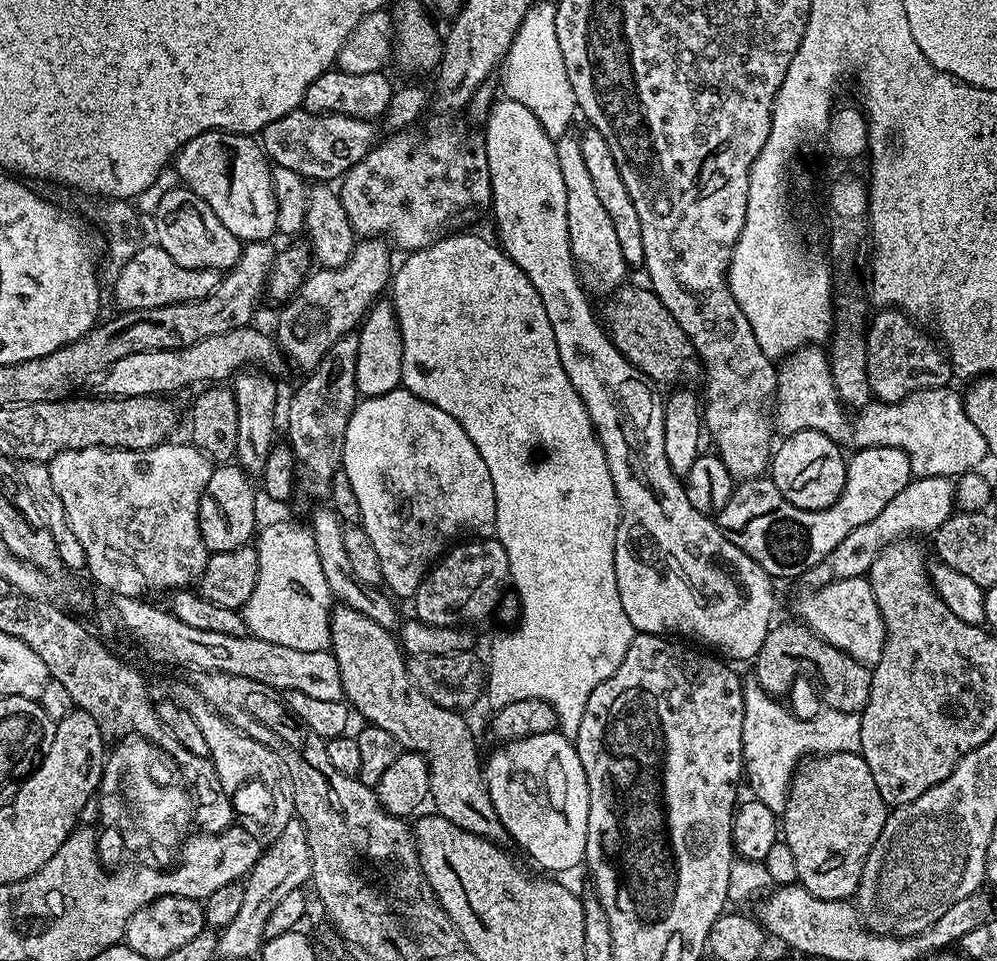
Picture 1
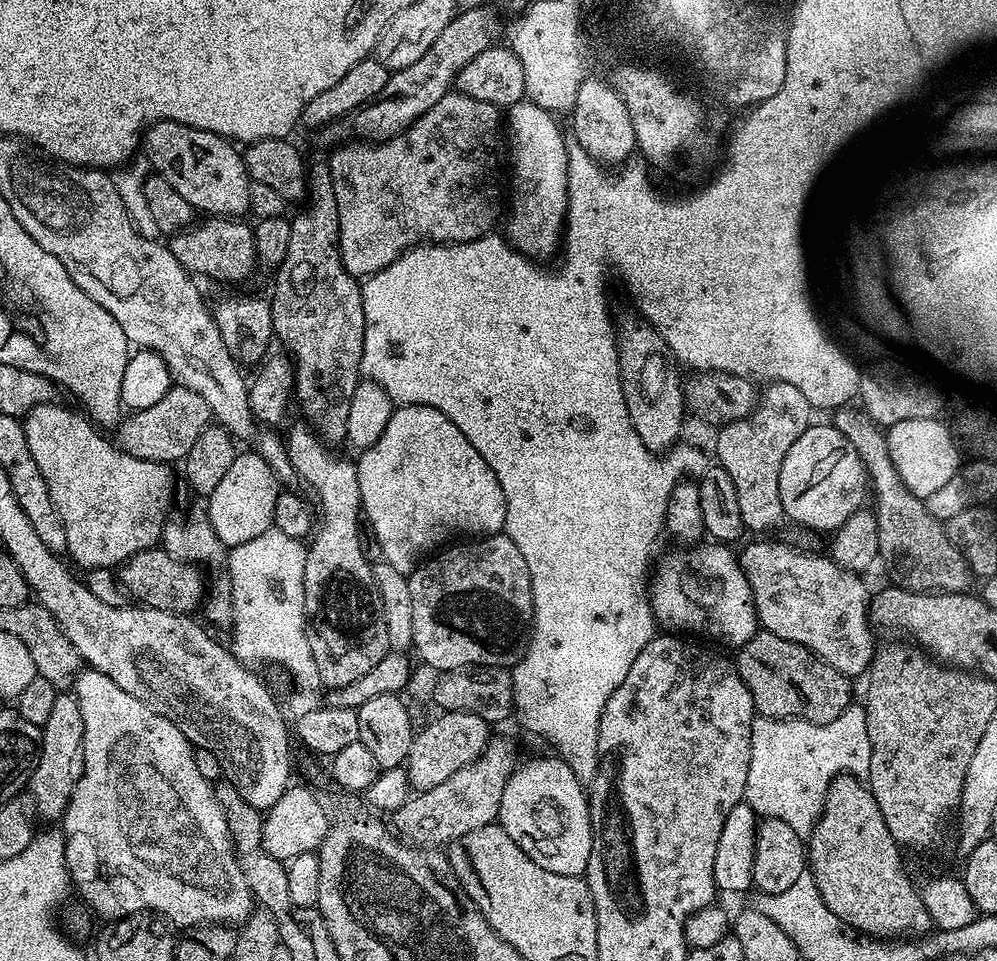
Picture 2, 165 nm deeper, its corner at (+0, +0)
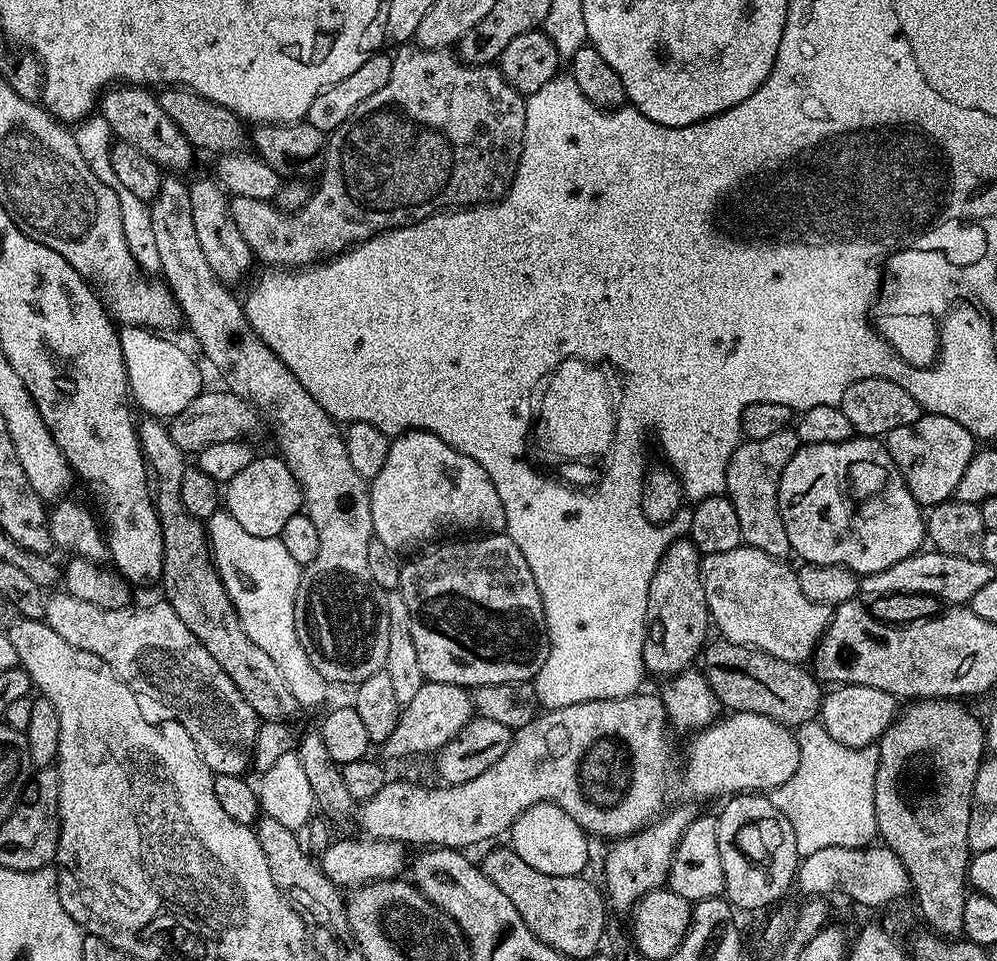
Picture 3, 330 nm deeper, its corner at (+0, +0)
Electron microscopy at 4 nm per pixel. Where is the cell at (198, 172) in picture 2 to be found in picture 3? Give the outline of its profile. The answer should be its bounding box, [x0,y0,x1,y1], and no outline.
[98,86,194,173]

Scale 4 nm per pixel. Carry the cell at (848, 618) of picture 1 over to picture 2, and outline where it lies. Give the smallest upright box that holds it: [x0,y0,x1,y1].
[738,538,874,678]

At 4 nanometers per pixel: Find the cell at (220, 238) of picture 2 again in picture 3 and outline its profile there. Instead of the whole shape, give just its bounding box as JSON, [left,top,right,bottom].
[231,42,526,270]

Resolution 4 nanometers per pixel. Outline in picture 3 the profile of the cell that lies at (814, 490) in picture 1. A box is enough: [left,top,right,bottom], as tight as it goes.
[778,438,926,578]

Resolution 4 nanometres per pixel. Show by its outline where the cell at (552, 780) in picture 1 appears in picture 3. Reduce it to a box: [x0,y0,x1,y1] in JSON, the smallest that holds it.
[510,804,589,876]

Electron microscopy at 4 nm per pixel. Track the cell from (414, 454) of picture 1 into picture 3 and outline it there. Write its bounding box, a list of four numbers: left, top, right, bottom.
[370,430,506,550]

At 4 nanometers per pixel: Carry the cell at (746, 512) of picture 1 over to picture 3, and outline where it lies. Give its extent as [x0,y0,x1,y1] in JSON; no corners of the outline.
[886,414,978,506]

